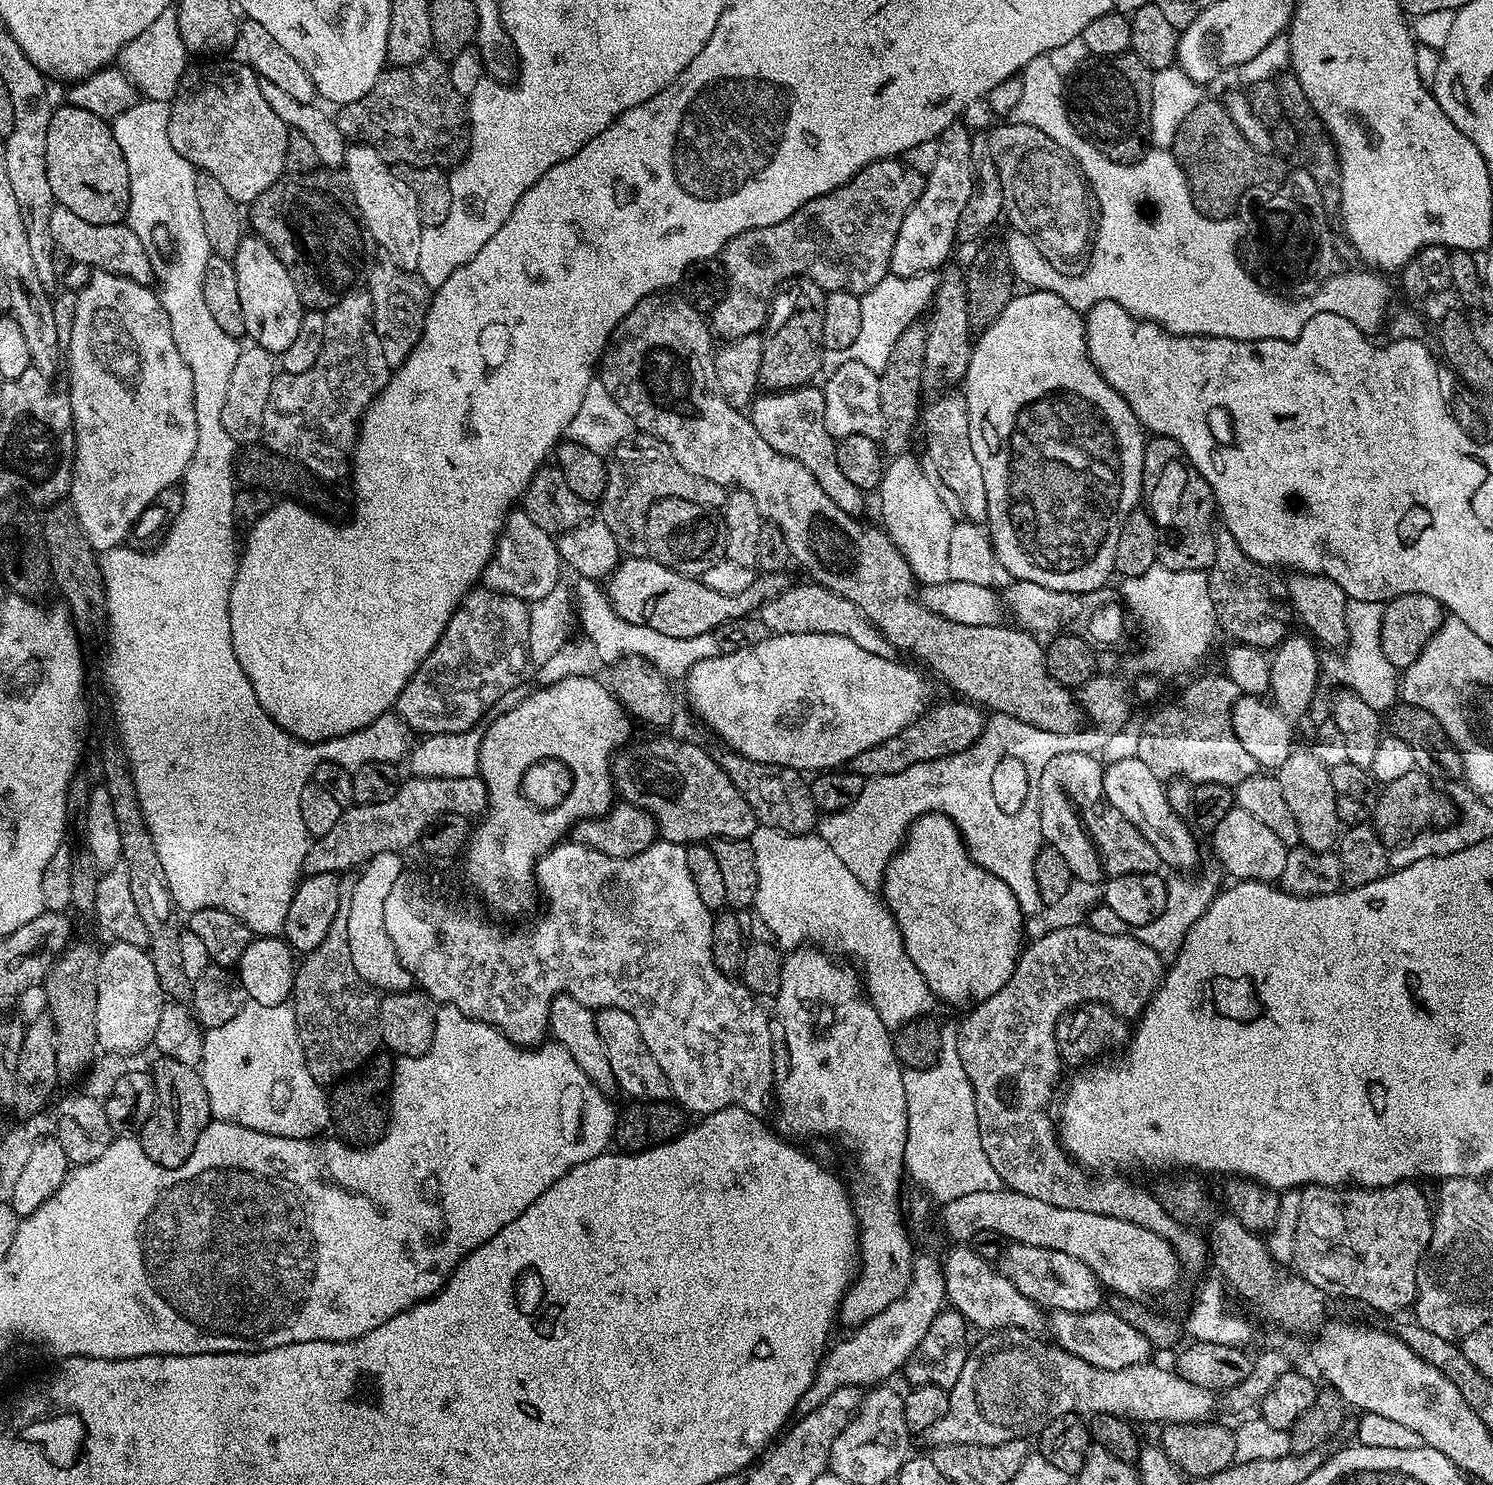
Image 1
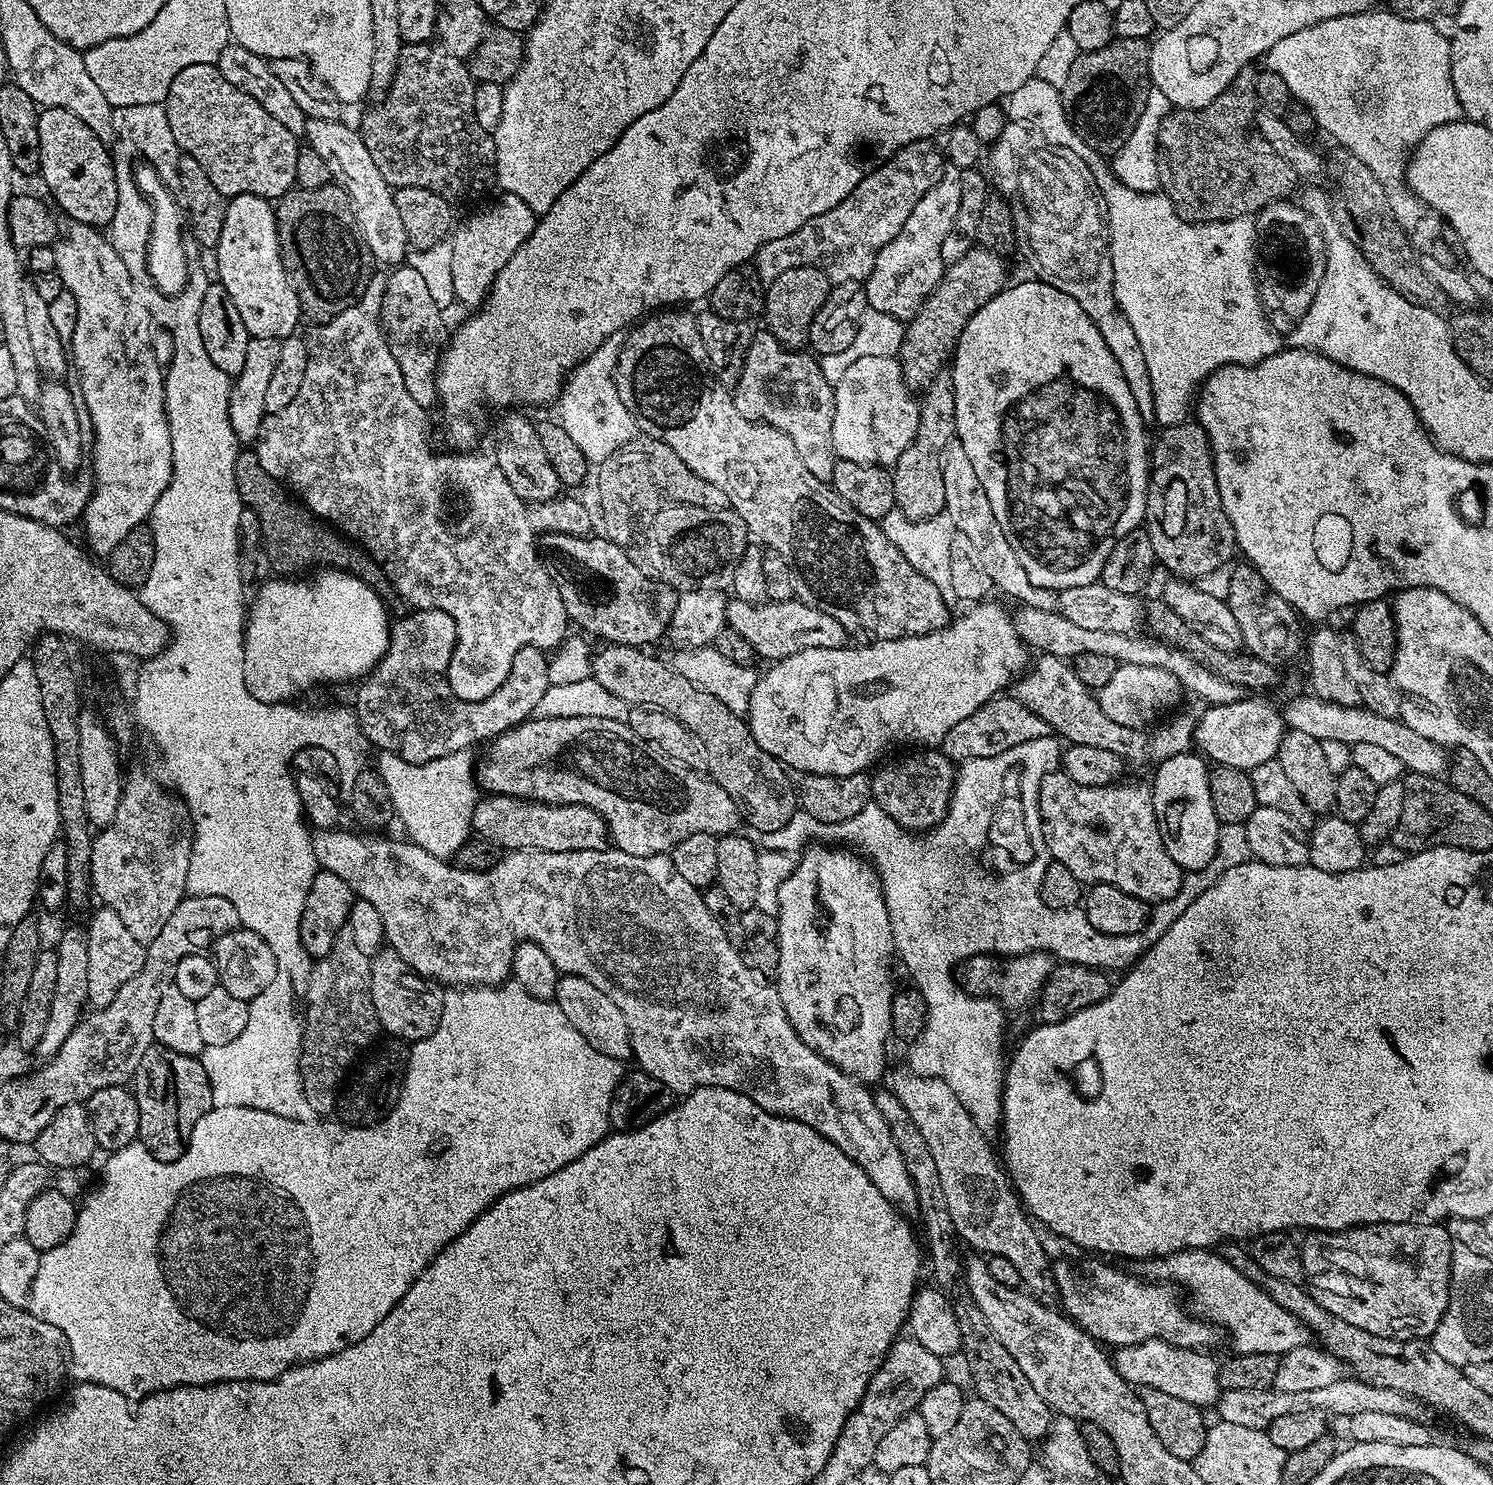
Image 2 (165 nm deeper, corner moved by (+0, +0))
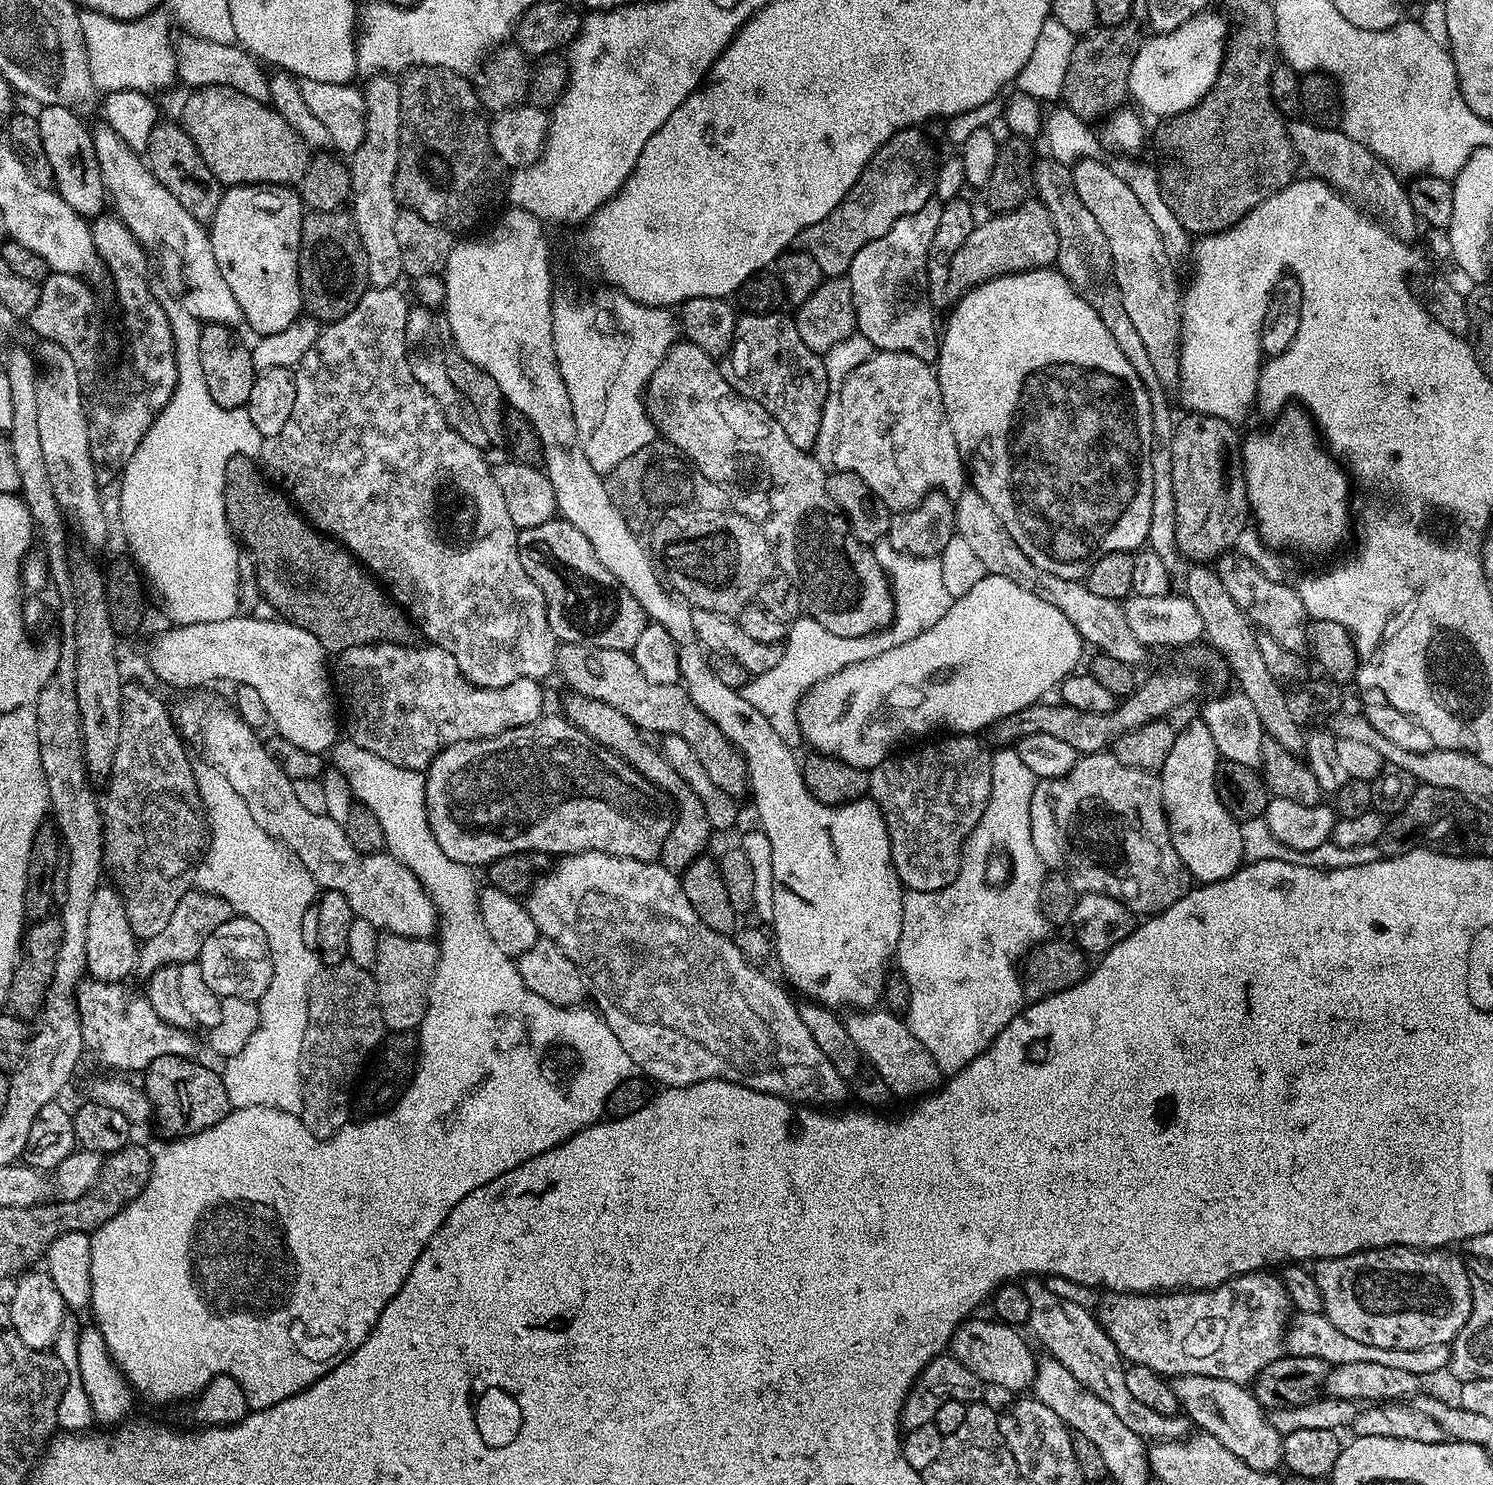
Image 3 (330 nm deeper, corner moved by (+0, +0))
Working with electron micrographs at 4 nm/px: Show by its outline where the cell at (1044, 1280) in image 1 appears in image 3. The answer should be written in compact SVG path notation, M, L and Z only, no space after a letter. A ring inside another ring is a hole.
M1268 1270L1247 1272L1231 1276L1217 1288L1199 1290L1165 1290L1159 1294L1108 1292L1105 1300L1099 1301L1098 1319L1128 1364L1150 1366L1150 1370L1165 1378L1202 1374L1248 1386L1267 1364L1286 1352L1284 1333L1290 1319L1290 1305L1283 1279L1272 1274Z

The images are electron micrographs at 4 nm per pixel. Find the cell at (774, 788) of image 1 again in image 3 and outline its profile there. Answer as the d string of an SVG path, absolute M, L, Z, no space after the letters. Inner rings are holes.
M561 643L556 650L555 671L565 685L569 684L572 687L569 689L575 695L588 696L591 700L606 702L606 706L614 706L614 710L622 710L622 714L626 714L626 718L630 718L630 722L634 722L634 726L645 733L660 732L659 734L664 736L686 738L686 742L690 742L690 746L694 749L694 754L698 754L698 762L702 762L702 767L706 770L706 774L710 774L710 779L714 781L714 786L718 786L718 790L726 790L726 794L737 798L743 797L743 792L745 795L749 791L748 767L742 754L720 733L718 726L714 726L714 722L710 722L710 718L706 718L706 714L702 714L702 710L694 706L688 691L679 683L646 682L646 674L638 670L638 662L631 654L622 650L591 648L585 644Z

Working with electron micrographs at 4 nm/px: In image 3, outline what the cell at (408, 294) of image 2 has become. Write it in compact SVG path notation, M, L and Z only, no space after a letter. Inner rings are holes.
M412 306L408 309L406 318L406 350L408 351L408 361L410 370L414 370L414 378L422 382L422 390L430 394L438 402L442 414L446 418L449 426L455 430L470 446L481 450L489 447L490 441L486 430L482 427L482 421L478 419L478 413L474 411L474 406L457 388L454 382L450 382L450 377L446 375L446 358L444 353L446 345L440 341L440 328L436 325L433 309L423 306Z

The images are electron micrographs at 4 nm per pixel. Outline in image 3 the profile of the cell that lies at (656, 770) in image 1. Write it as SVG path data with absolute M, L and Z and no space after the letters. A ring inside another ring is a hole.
M545 714L539 720L530 722L530 726L518 726L514 730L506 730L485 740L471 740L446 746L426 769L424 801L428 811L428 825L434 838L442 846L442 852L448 858L454 858L454 862L462 862L469 866L487 866L498 858L519 852L547 852L552 858L572 856L575 852L605 852L611 856L625 856L652 862L659 857L662 842L666 842L666 834L670 834L674 819L674 804L668 793L663 792L657 784L651 784L637 768L626 763L617 752L602 746L594 738L590 738L590 734L578 730L578 726L574 726L560 714Z

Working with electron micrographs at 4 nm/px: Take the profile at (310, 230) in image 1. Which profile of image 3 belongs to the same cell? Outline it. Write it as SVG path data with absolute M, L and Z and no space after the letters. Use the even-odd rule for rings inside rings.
M309 211L302 222L300 235L300 299L303 311L320 322L337 320L354 310L358 298L362 298L369 286L366 250L362 250L362 238L352 221L351 211Z

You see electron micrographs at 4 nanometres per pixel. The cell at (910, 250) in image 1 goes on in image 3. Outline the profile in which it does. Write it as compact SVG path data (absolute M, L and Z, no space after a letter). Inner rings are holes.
M929 202L914 214L898 218L882 238L866 242L854 262L850 262L846 278L850 282L856 315L856 332L867 338L873 349L881 352L909 352L935 365L940 354L938 324L932 317L932 304L928 301L928 271L926 262L930 242L938 231L941 205Z

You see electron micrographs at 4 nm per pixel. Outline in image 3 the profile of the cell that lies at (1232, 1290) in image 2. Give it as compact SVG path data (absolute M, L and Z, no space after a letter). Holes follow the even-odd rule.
M1296 1312L1289 1319L1284 1333L1284 1347L1287 1355L1301 1356L1302 1358L1318 1358L1326 1361L1329 1366L1345 1364L1346 1362L1379 1362L1386 1366L1395 1366L1401 1370L1410 1370L1410 1374L1421 1378L1432 1376L1435 1372L1444 1372L1448 1367L1450 1355L1449 1345L1422 1346L1418 1350L1386 1350L1378 1346L1366 1346L1342 1334L1334 1322L1330 1322L1323 1312L1306 1314Z

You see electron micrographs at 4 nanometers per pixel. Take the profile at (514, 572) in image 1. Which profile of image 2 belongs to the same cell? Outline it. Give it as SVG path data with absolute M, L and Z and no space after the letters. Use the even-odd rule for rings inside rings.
M369 275L354 303L346 306L342 314L330 318L330 322L315 325L311 329L313 332L307 333L308 361L306 378L302 378L302 390L298 390L294 402L290 402L286 410L278 410L264 417L261 432L254 443L254 451L266 474L270 474L291 489L298 497L299 503L313 516L339 530L371 556L373 562L384 571L385 578L392 583L392 589L399 599L407 602L413 609L433 608L442 610L450 614L450 618L454 618L456 645L447 671L450 690L454 690L454 694L460 700L478 702L482 698L490 698L490 694L494 694L494 690L498 690L498 686L506 682L506 674L510 674L510 666L518 650L555 650L565 636L569 635L570 621L566 614L566 606L562 606L562 594L558 594L558 586L554 586L550 574L546 574L544 565L540 563L540 554L536 550L536 536L528 521L528 508L524 501L518 498L518 494L514 494L510 482L506 482L506 474L502 474L495 459L491 455L475 456L475 451L472 450L461 454L456 450L435 452L432 449L432 436L428 433L429 413L422 406L418 406L418 402L414 402L414 398L410 398L410 393L406 391L406 382L402 382L402 370L398 370L398 362L394 362L394 354L390 354L390 346L384 337L384 328L380 325L382 294L385 290L386 279L383 275Z

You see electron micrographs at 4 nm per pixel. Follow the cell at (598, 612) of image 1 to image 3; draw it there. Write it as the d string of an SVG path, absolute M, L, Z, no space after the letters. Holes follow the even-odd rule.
M887 538L877 540L871 549L878 566L882 566L888 575L892 590L894 616L891 624L871 636L842 638L830 634L826 626L818 623L813 616L802 614L787 625L784 653L782 658L778 658L778 666L766 670L766 674L751 677L742 689L746 702L762 713L762 718L770 722L770 730L774 730L774 734L778 734L778 738L782 738L782 742L789 746L799 745L802 740L800 725L796 723L796 706L819 680L854 662L866 662L894 646L902 646L902 642L910 642L910 638L918 638L922 630L930 630L930 626L934 626L934 622L938 622L938 618L942 618L942 614L946 614L952 605L954 597L946 594L939 558L908 556L905 552L894 550Z

